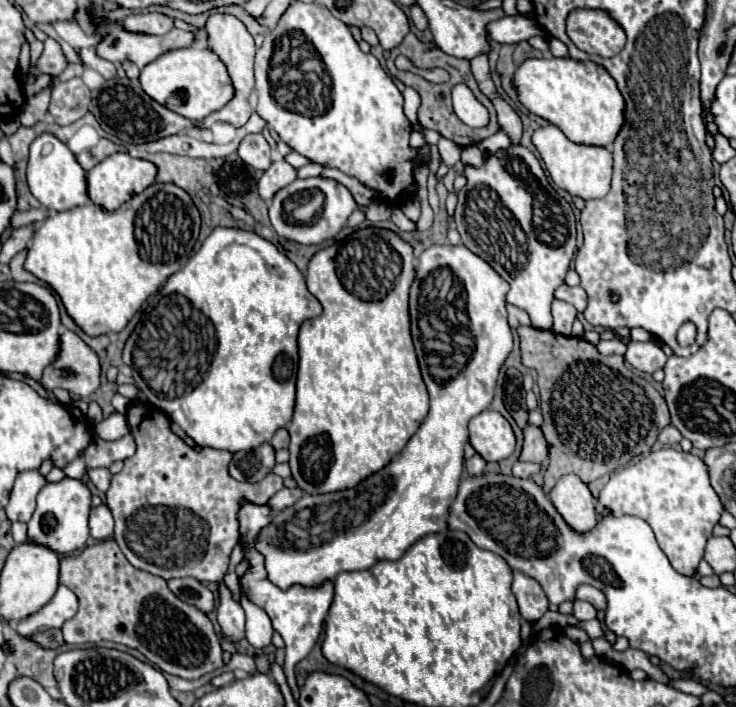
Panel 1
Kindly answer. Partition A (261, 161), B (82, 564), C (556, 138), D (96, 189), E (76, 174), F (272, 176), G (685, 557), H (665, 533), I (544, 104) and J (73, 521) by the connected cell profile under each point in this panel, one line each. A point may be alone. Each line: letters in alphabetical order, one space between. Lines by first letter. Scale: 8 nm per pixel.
A
B
C
D
E
F
G H
I
J

